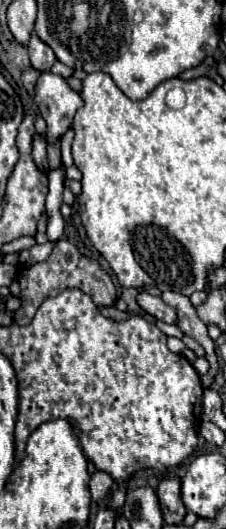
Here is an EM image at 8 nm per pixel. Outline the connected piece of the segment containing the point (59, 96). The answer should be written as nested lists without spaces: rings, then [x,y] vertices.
[[[42,72],[36,88],[34,102],[46,120],[46,142],[52,144],[60,140],[72,126],[74,112],[82,106],[82,98],[74,92],[62,76],[52,72]]]

